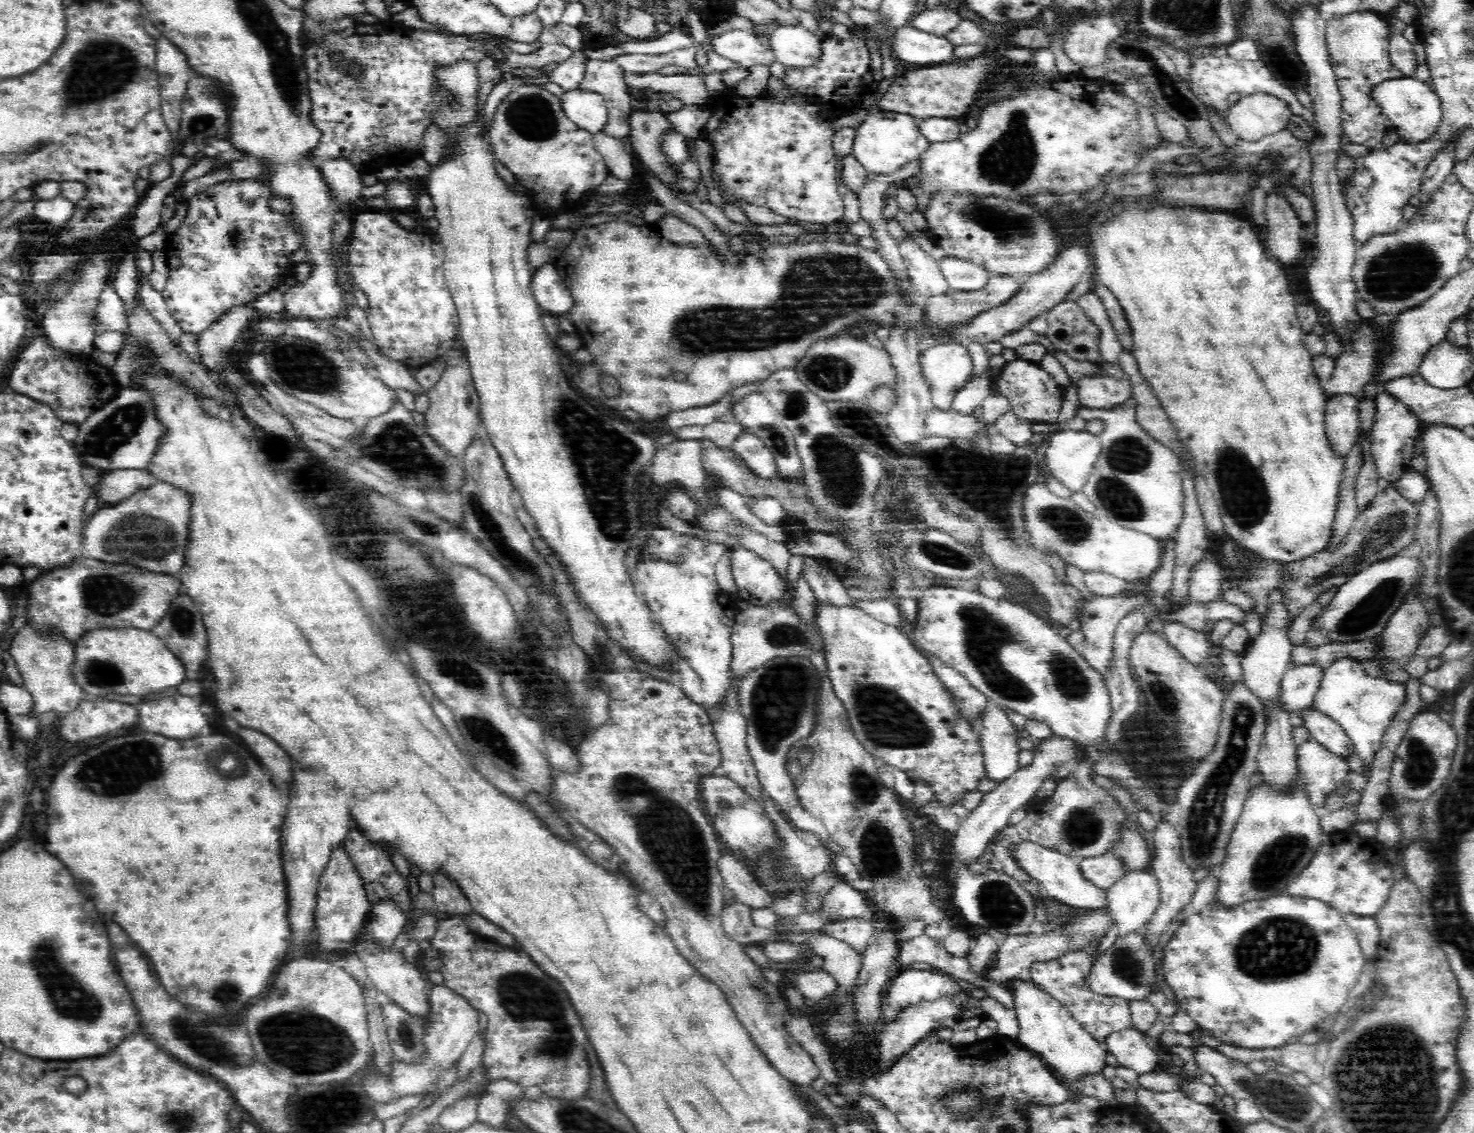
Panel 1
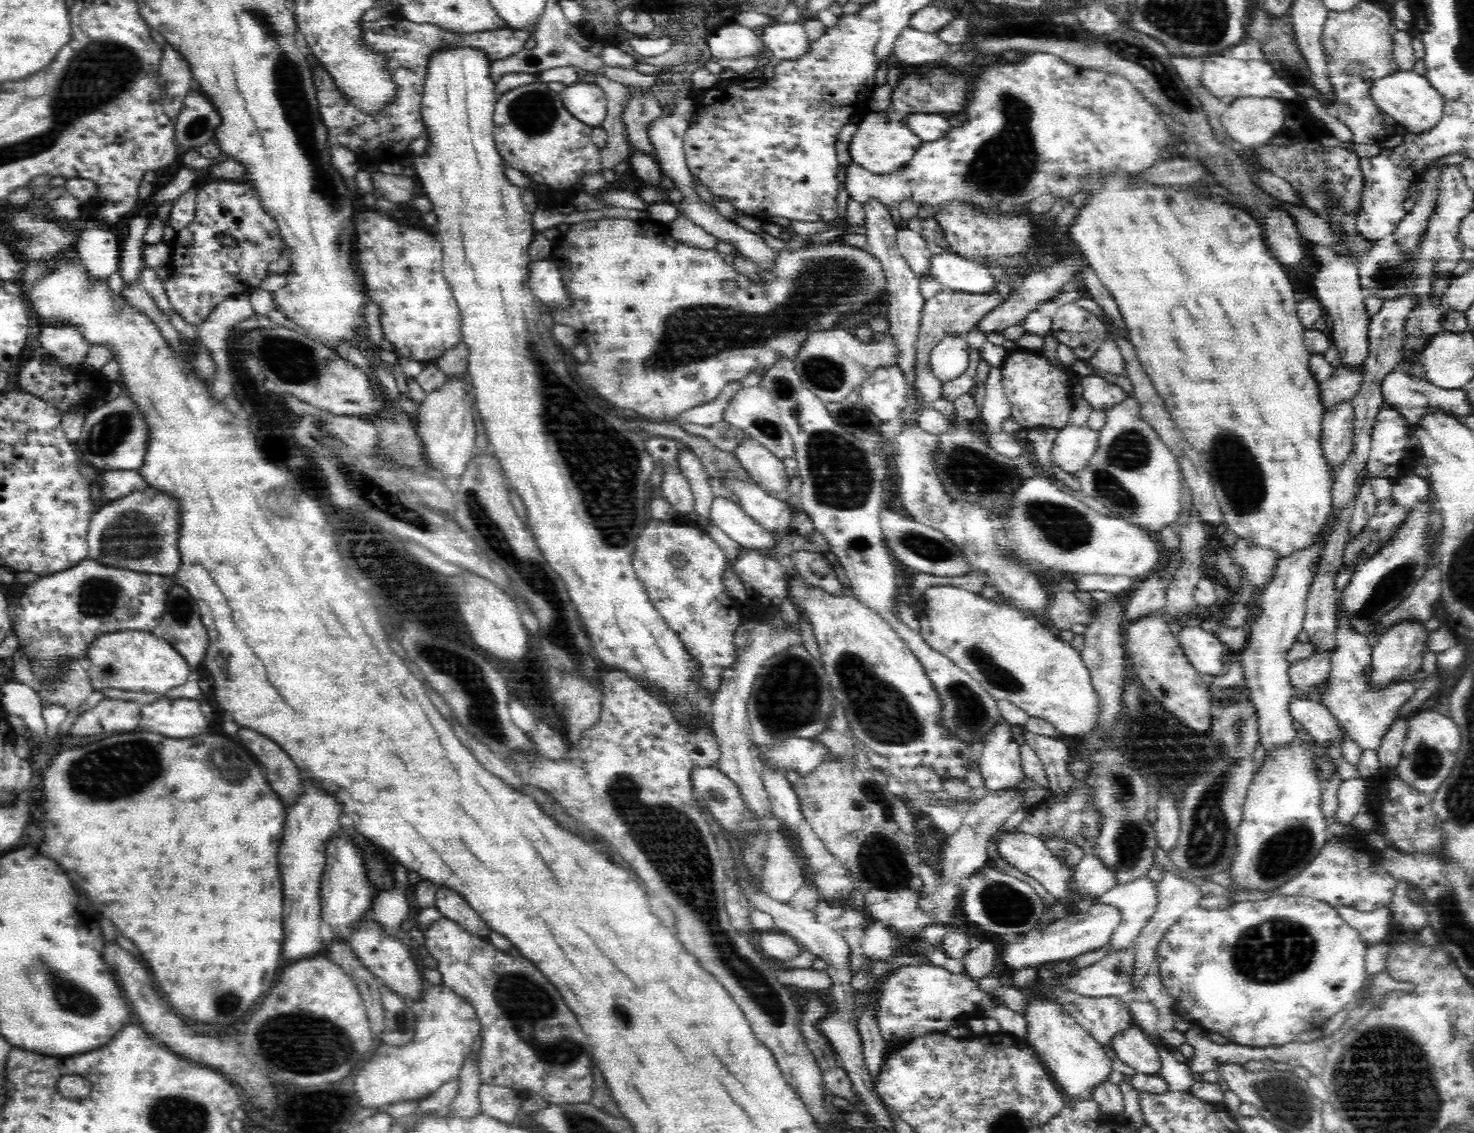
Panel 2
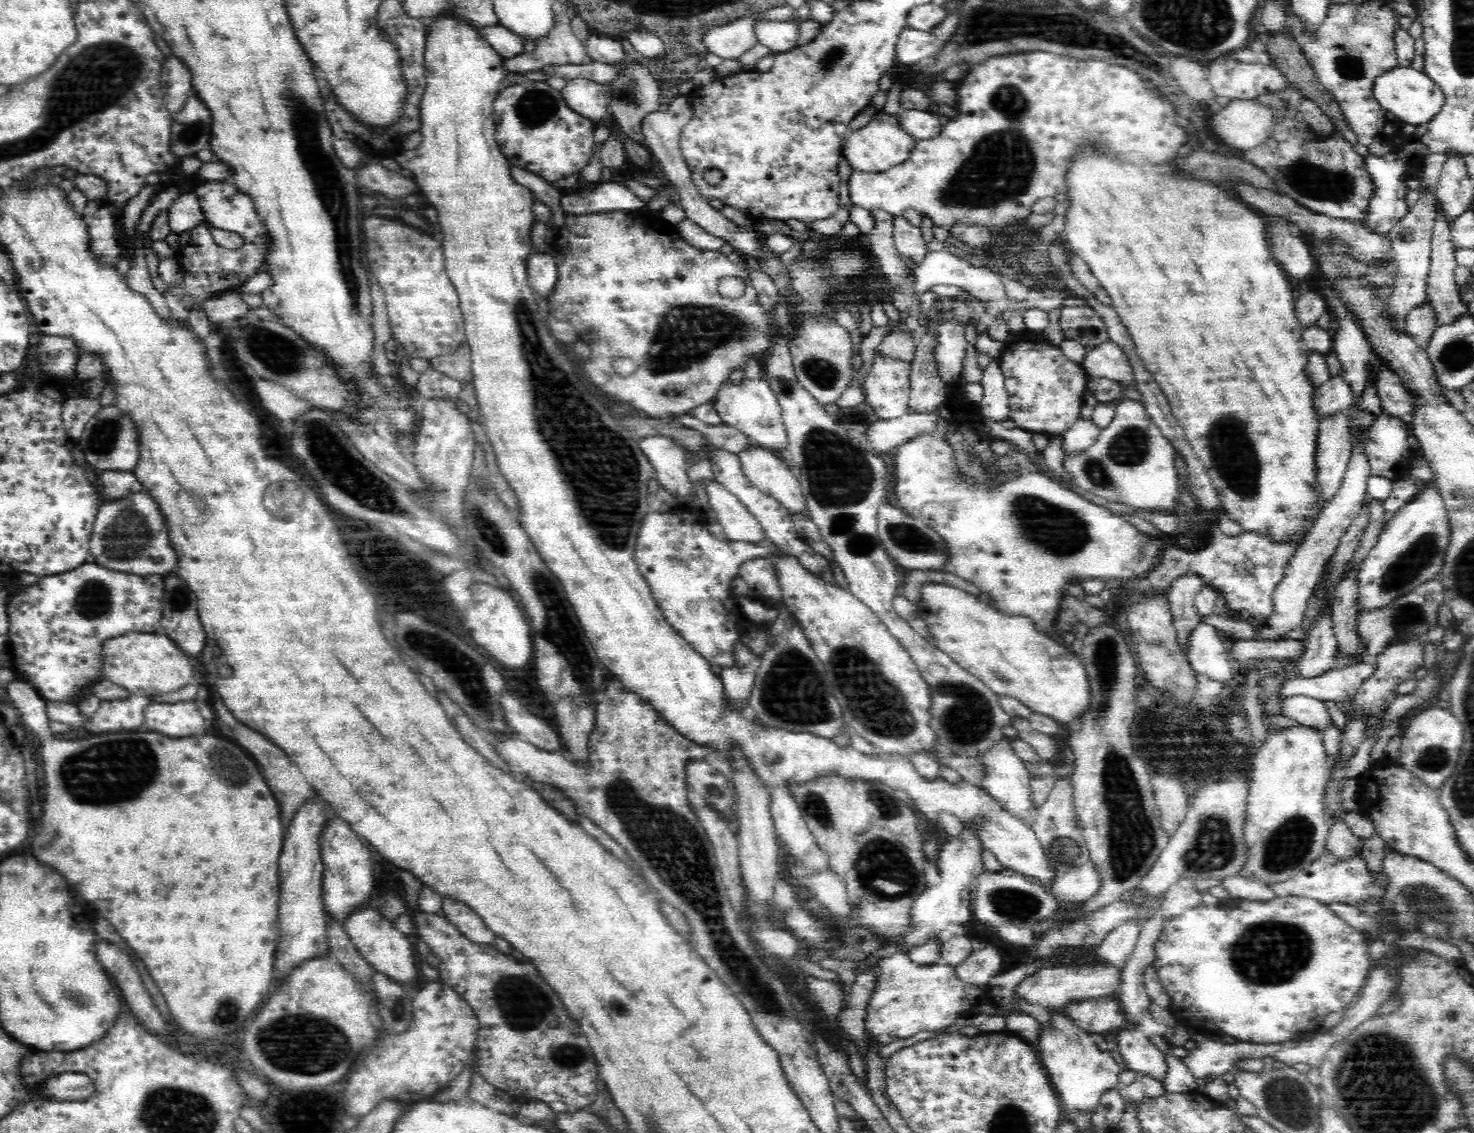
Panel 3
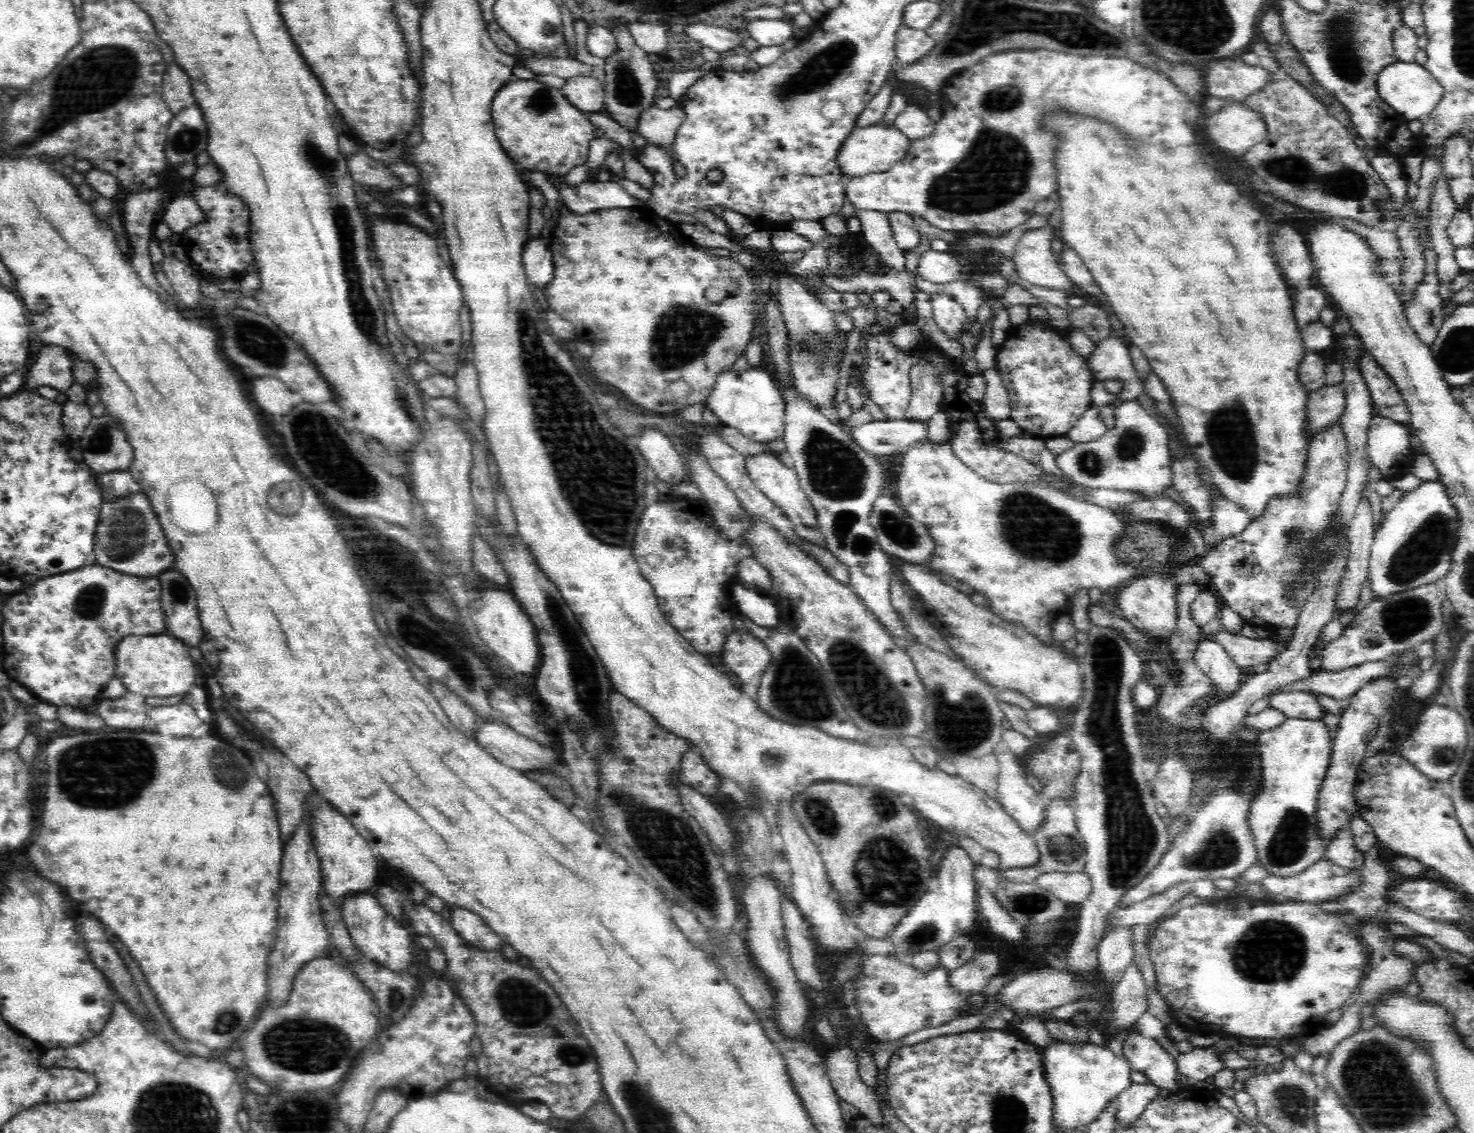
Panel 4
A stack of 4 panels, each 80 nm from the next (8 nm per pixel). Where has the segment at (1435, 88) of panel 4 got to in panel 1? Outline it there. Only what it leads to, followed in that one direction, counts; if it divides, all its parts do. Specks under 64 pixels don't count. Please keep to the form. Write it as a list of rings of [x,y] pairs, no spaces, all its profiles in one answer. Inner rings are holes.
[[[1404,75],[1400,80],[1388,80],[1371,96],[1380,106],[1382,113],[1389,119],[1394,130],[1407,146],[1416,146],[1434,136],[1442,122],[1442,104],[1440,97],[1433,92],[1432,87],[1422,80],[1415,80]]]

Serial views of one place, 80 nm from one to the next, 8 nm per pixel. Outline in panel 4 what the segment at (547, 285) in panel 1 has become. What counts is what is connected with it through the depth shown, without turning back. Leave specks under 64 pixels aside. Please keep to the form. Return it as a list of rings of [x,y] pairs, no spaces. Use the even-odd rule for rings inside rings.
[[[528,238],[524,247],[523,269],[530,286],[543,290],[543,286],[551,282],[554,276],[554,261],[548,241],[540,238]]]

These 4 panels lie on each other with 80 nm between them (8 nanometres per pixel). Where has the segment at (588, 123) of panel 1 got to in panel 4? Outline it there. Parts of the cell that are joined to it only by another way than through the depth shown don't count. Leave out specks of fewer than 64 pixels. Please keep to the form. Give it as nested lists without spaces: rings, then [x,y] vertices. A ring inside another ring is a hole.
[[[580,76],[568,79],[561,90],[576,109],[584,114],[596,115],[604,112],[604,85],[596,78]]]

